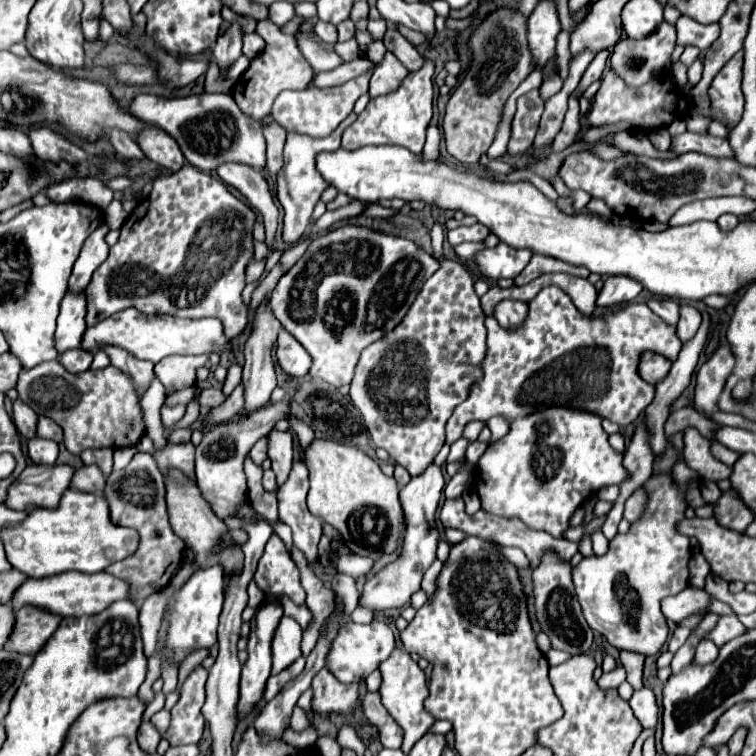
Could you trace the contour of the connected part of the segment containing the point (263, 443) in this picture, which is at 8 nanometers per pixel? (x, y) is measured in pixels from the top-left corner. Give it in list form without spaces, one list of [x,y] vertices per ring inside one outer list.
[[[267,437],[261,438],[255,445],[252,447],[249,452],[249,456],[253,459],[253,462],[257,465],[261,465],[262,462],[267,459],[268,451],[268,439]]]

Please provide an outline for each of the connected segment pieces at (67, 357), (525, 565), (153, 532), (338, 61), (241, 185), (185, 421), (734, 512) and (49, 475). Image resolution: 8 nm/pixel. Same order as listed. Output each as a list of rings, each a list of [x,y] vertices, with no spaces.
[[[71,349],[71,351],[65,351],[59,355],[59,361],[61,365],[71,371],[71,373],[81,373],[81,371],[87,371],[91,361],[93,361],[93,355],[91,353],[85,353],[85,349]]]
[[[503,547],[501,551],[503,551],[503,555],[505,555],[511,563],[515,563],[519,569],[531,569],[529,559],[525,557],[525,553],[523,553],[521,549],[517,549],[517,547]]]
[[[137,451],[125,469],[113,471],[107,477],[105,497],[111,507],[111,521],[117,525],[135,527],[141,535],[137,553],[133,557],[127,557],[123,561],[109,565],[109,569],[107,569],[115,577],[129,581],[131,597],[137,605],[141,605],[145,601],[145,597],[149,597],[151,593],[159,593],[169,585],[169,581],[171,581],[173,573],[177,571],[177,567],[181,565],[183,553],[185,553],[183,541],[171,531],[171,525],[167,521],[165,479],[163,479],[161,471],[157,469],[153,455]]]
[[[297,37],[297,43],[299,43],[299,49],[301,53],[305,55],[305,59],[311,63],[313,71],[315,73],[321,73],[321,71],[329,71],[337,65],[343,65],[343,59],[337,55],[337,53],[327,53],[323,51],[313,39],[309,37]]]
[[[239,163],[221,165],[217,173],[227,185],[233,185],[237,191],[241,191],[241,195],[247,197],[249,205],[253,205],[253,209],[257,209],[263,215],[265,245],[271,253],[273,243],[275,243],[277,225],[279,225],[279,209],[273,201],[273,195],[271,195],[271,189],[265,177],[259,171],[251,169],[249,165],[239,165]]]
[[[193,401],[193,403],[189,403],[187,413],[183,415],[183,419],[181,419],[173,429],[189,429],[197,419],[199,419],[199,407],[197,407],[197,403]]]
[[[723,489],[721,499],[713,505],[713,513],[721,527],[727,527],[739,533],[745,533],[745,529],[753,521],[753,513],[737,499],[737,495],[733,495],[731,489]]]
[[[27,465],[25,473],[9,487],[9,497],[5,501],[11,509],[31,509],[33,505],[43,505],[45,509],[55,509],[61,501],[61,493],[69,489],[69,479],[73,479],[75,467],[71,465]]]

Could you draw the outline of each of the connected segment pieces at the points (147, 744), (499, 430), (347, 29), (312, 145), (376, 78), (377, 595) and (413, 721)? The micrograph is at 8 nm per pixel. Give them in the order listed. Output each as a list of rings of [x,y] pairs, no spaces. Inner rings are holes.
[[[143,723],[143,725],[139,727],[137,739],[139,739],[139,745],[141,745],[147,753],[155,753],[161,735],[157,733],[157,729],[155,729],[151,723]]]
[[[493,417],[491,419],[491,433],[493,433],[493,437],[491,437],[491,441],[497,441],[497,439],[501,439],[507,431],[509,431],[509,421],[505,421],[505,417]]]
[[[350,18],[341,22],[337,26],[337,32],[338,32],[337,43],[342,43],[353,38],[355,33],[354,22]]]
[[[351,113],[329,137],[323,137],[323,139],[313,139],[309,135],[301,135],[301,133],[289,133],[287,135],[287,143],[285,143],[285,151],[283,151],[285,165],[283,165],[283,169],[279,173],[279,179],[277,179],[277,199],[279,199],[279,203],[285,211],[285,215],[283,215],[283,239],[285,239],[285,243],[295,245],[307,233],[313,209],[319,203],[321,193],[329,187],[329,185],[325,185],[325,179],[317,173],[317,167],[315,167],[317,153],[337,151],[341,147],[341,133],[355,119],[357,119],[357,115]]]
[[[387,51],[383,61],[377,65],[377,69],[371,75],[369,95],[377,97],[383,93],[395,91],[399,83],[405,79],[405,75],[407,75],[407,67],[391,51]]]
[[[433,463],[421,475],[413,477],[401,489],[401,505],[403,505],[403,513],[405,513],[405,521],[407,521],[403,555],[399,557],[399,561],[387,565],[381,573],[377,573],[371,581],[365,583],[363,597],[359,601],[361,607],[367,607],[371,611],[385,611],[391,607],[403,607],[409,603],[411,593],[415,593],[421,587],[421,579],[423,579],[425,569],[435,561],[437,531],[433,529],[433,525],[435,525],[435,511],[437,511],[443,487],[445,487],[445,479],[443,479],[441,467],[437,467]]]
[[[397,647],[381,665],[379,665],[379,671],[383,675],[383,683],[381,683],[381,701],[383,705],[389,709],[389,713],[393,715],[393,719],[401,725],[401,729],[405,731],[405,739],[403,739],[403,745],[401,745],[401,751],[405,755],[409,755],[411,747],[419,741],[419,737],[429,731],[429,727],[433,725],[433,717],[425,711],[423,707],[423,701],[425,697],[429,695],[429,689],[427,689],[427,677],[425,673],[419,669],[419,665],[411,659],[411,655],[407,651],[403,651],[401,647]]]

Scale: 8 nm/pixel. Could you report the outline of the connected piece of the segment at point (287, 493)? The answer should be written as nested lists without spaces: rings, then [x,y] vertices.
[[[295,461],[287,483],[277,493],[279,519],[293,529],[293,545],[305,553],[309,563],[313,563],[317,561],[317,543],[323,535],[323,523],[309,513],[307,491],[307,469],[299,467],[299,461]]]

